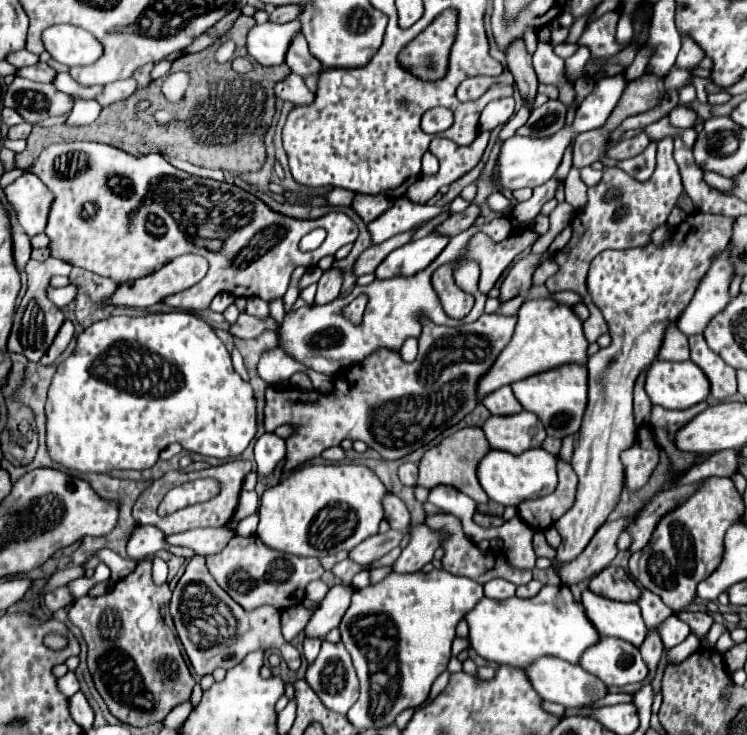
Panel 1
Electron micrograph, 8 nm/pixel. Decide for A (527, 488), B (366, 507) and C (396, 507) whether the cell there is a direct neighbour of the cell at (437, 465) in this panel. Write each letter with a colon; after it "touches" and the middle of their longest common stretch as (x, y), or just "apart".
A: touches (478, 479)
B: apart
C: apart

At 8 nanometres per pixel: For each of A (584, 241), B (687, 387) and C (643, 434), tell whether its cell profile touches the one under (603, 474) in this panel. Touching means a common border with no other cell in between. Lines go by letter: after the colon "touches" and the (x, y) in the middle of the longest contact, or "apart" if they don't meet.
A: touches (587, 278)
B: touches (651, 364)
C: touches (622, 453)

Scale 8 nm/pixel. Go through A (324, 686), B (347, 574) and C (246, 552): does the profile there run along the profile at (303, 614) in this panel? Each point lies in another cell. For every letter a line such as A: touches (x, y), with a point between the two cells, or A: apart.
A: apart
B: apart
C: touches (293, 606)

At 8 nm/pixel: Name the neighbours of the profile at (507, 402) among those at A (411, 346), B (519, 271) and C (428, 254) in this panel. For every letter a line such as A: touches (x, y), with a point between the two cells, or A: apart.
A: apart
B: apart
C: apart

